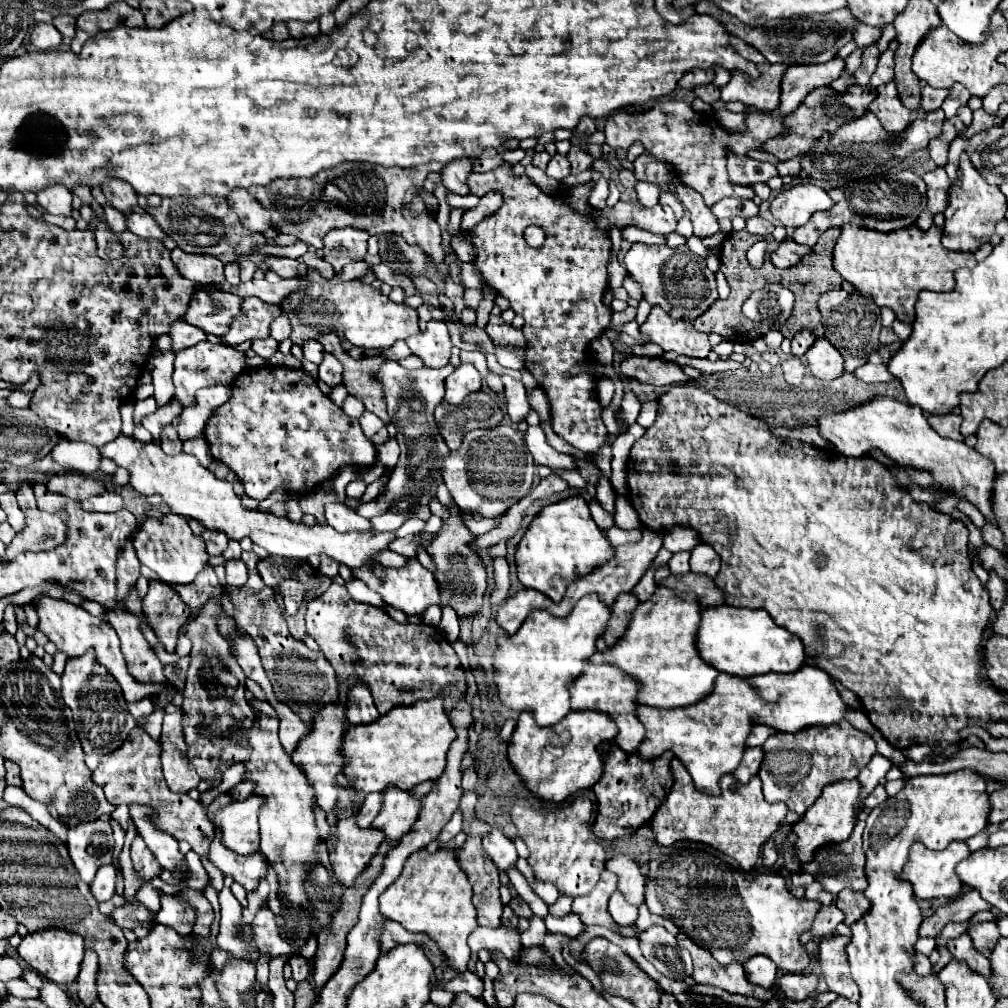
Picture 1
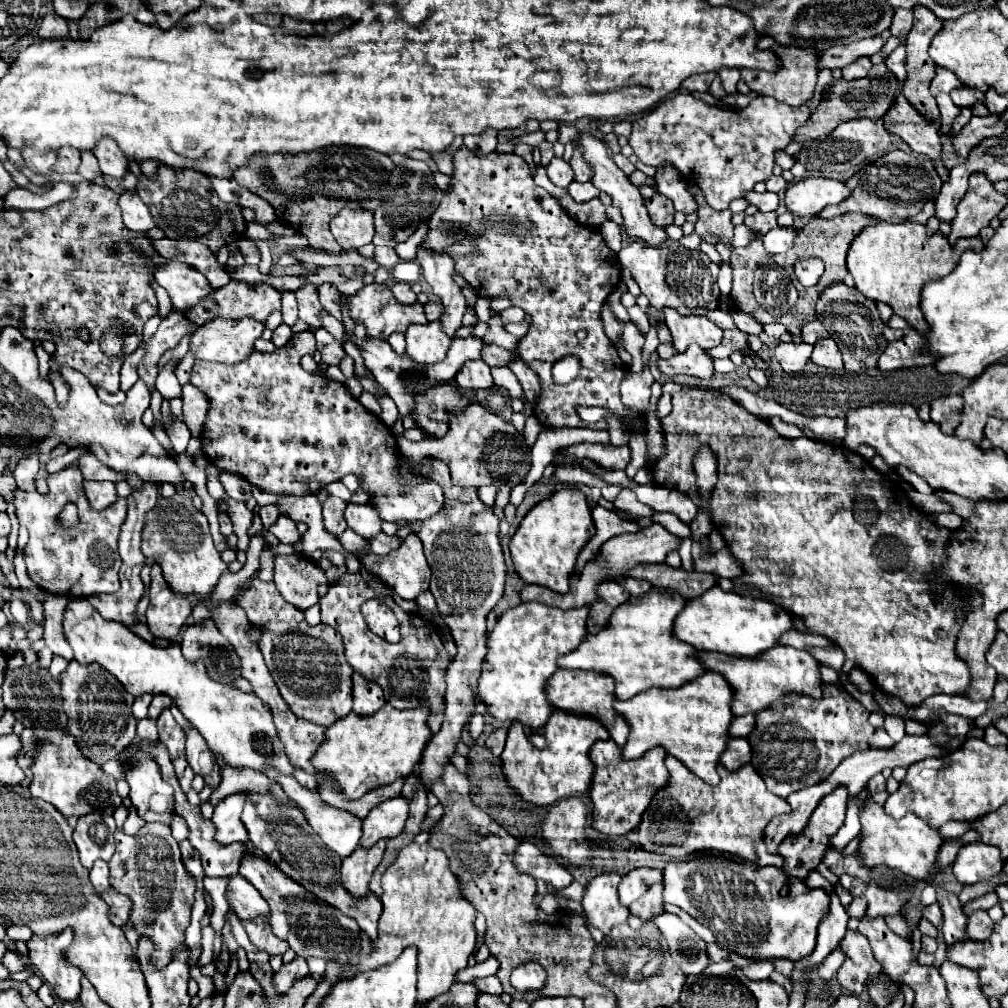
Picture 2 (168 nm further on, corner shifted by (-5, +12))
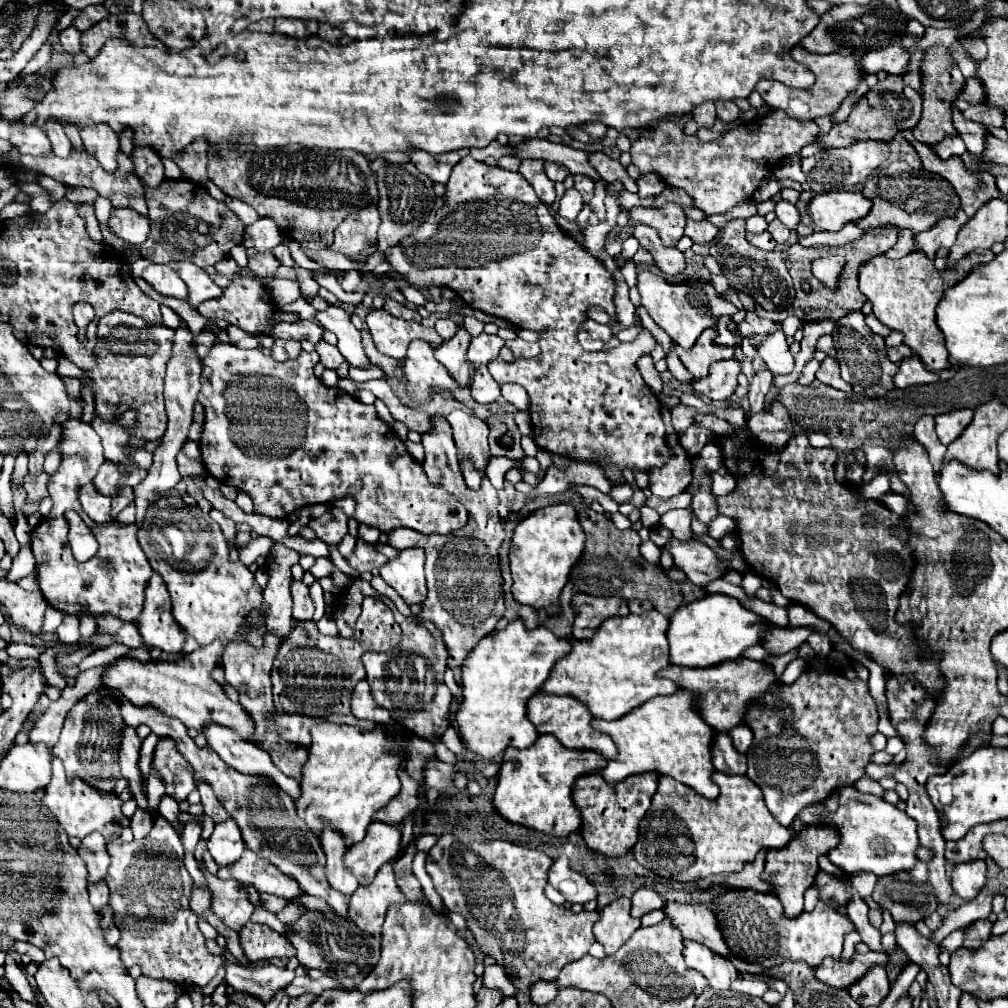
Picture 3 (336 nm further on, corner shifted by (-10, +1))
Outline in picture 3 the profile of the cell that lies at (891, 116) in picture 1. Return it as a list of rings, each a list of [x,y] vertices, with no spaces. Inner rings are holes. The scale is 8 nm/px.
[[[900,131],[902,137],[906,137],[906,141],[916,149],[916,153],[920,155],[922,159],[922,167],[930,173],[936,173],[940,177],[944,177],[952,187],[954,191],[958,193],[960,197],[960,203],[962,203],[962,209],[966,211],[968,217],[972,217],[980,207],[982,203],[994,199],[994,197],[1000,197],[1000,191],[996,189],[996,195],[994,195],[994,177],[990,173],[970,173],[964,163],[960,161],[960,157],[950,157],[950,159],[942,159],[934,153],[934,147],[932,145],[926,145],[926,143],[920,143],[914,139],[912,131]]]

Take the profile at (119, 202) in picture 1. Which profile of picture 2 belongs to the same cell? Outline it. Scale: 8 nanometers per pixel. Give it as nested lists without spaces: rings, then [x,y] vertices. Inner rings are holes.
[[[101,140],[101,144],[97,144],[97,148],[93,148],[95,158],[99,160],[99,168],[103,174],[107,176],[115,176],[115,178],[123,178],[127,172],[127,158],[121,152],[121,148],[117,146],[115,140]]]

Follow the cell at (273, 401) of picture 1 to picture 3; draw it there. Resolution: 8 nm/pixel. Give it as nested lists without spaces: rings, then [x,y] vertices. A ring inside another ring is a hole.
[[[214,341],[214,347],[202,361],[202,389],[198,393],[198,401],[206,411],[200,439],[206,471],[220,483],[246,491],[254,501],[254,511],[268,517],[282,519],[300,507],[330,503],[352,495],[356,499],[354,517],[384,533],[398,527],[440,535],[462,529],[468,519],[462,503],[448,491],[442,491],[442,487],[430,485],[422,465],[406,451],[406,445],[392,427],[376,415],[374,405],[364,405],[346,391],[320,383],[312,373],[316,359],[316,351],[302,351],[294,361],[280,363],[264,355],[258,347],[240,349],[230,343]]]

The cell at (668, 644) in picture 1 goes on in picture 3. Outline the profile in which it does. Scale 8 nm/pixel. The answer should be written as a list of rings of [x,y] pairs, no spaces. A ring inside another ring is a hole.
[[[650,609],[642,615],[610,617],[596,631],[594,639],[572,639],[574,653],[562,657],[550,679],[542,685],[544,693],[552,695],[572,695],[586,703],[594,717],[600,719],[620,719],[634,707],[640,707],[654,695],[672,695],[682,687],[670,679],[656,677],[658,671],[670,665],[668,659],[668,631],[670,619]]]

